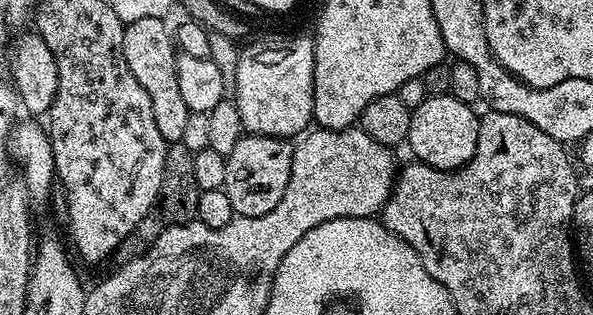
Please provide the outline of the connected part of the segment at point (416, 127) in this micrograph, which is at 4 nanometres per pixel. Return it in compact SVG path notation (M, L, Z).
M426 95L425 100L419 107L412 109L411 130L407 148L414 152L416 159L422 164L438 168L444 172L451 172L455 168L462 168L468 160L475 154L475 146L479 142L479 130L481 122L478 113L473 113L474 109L468 104L459 102L452 96L446 95Z

